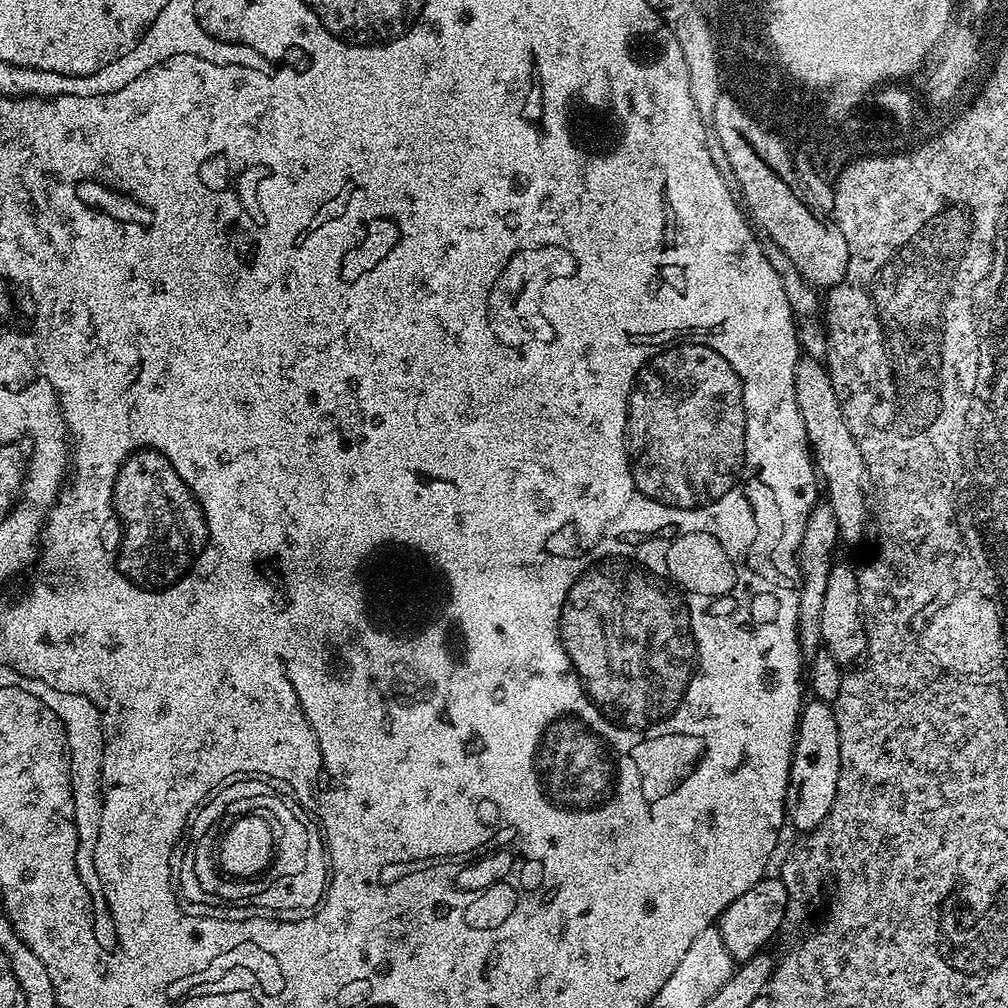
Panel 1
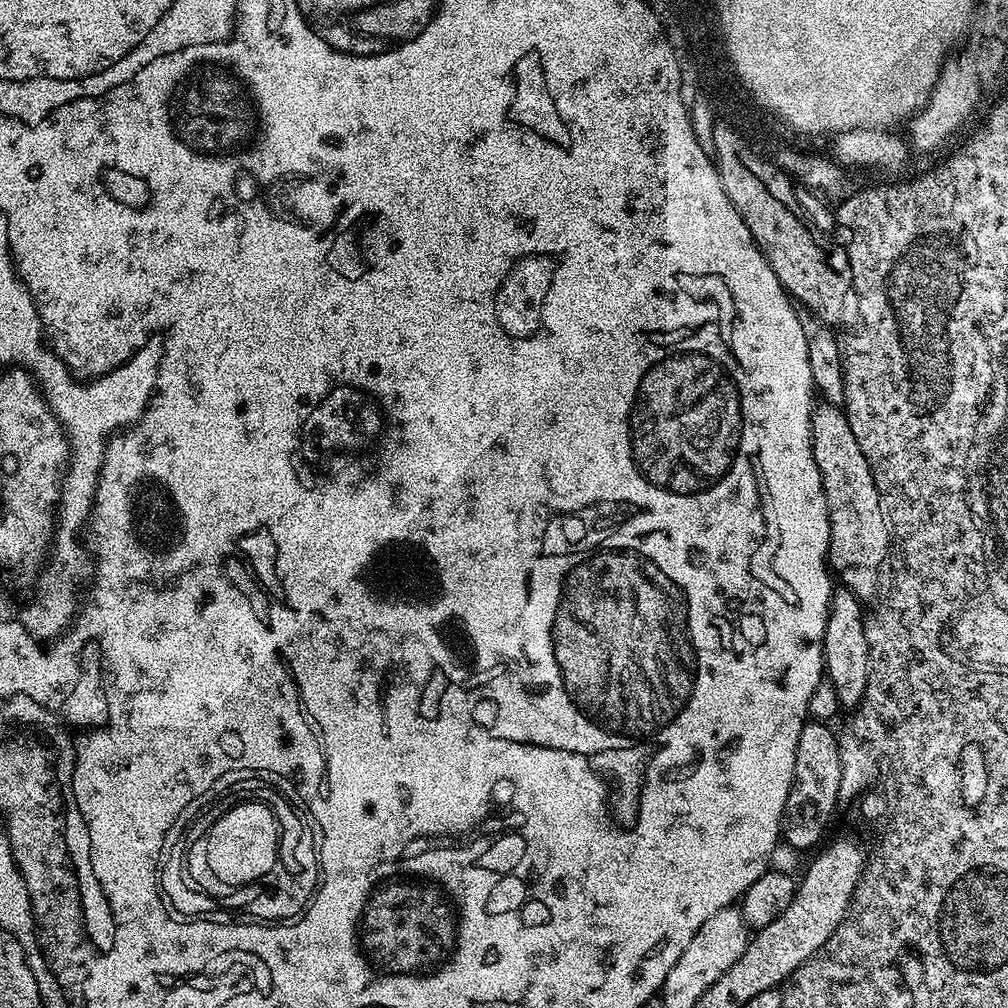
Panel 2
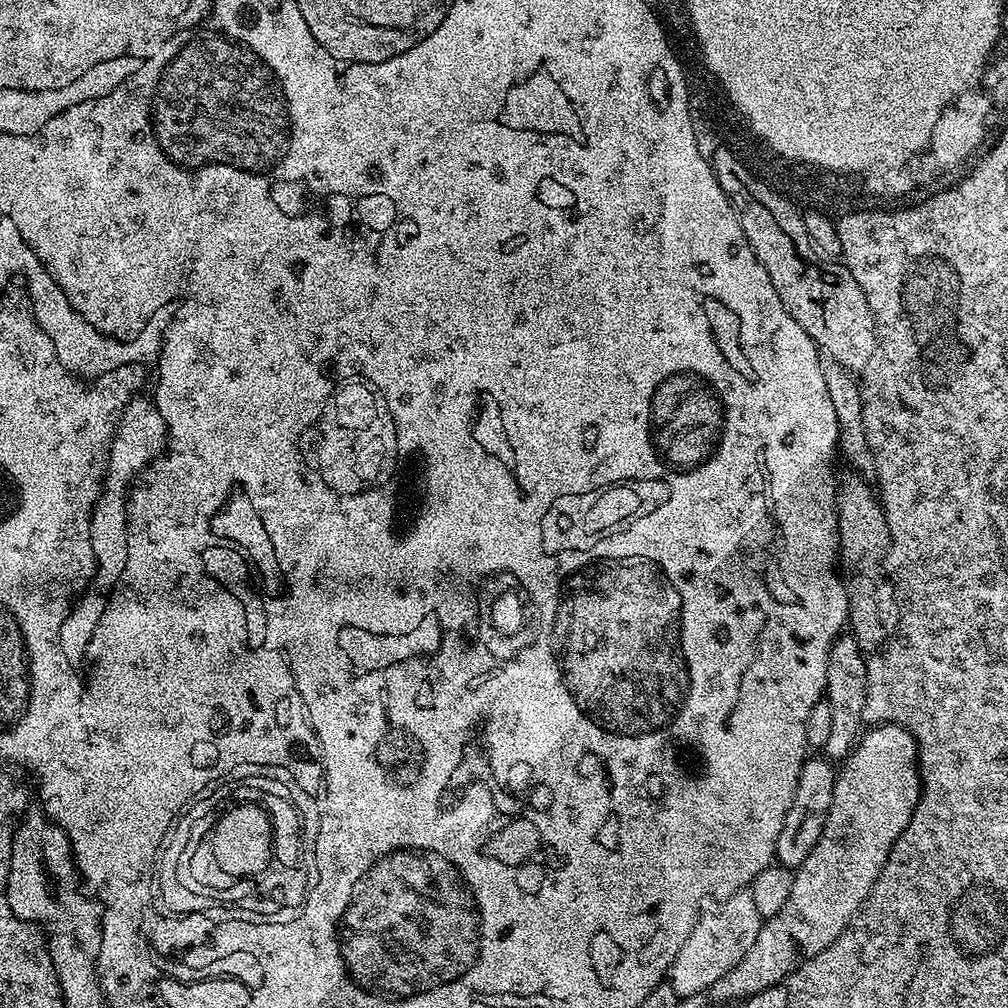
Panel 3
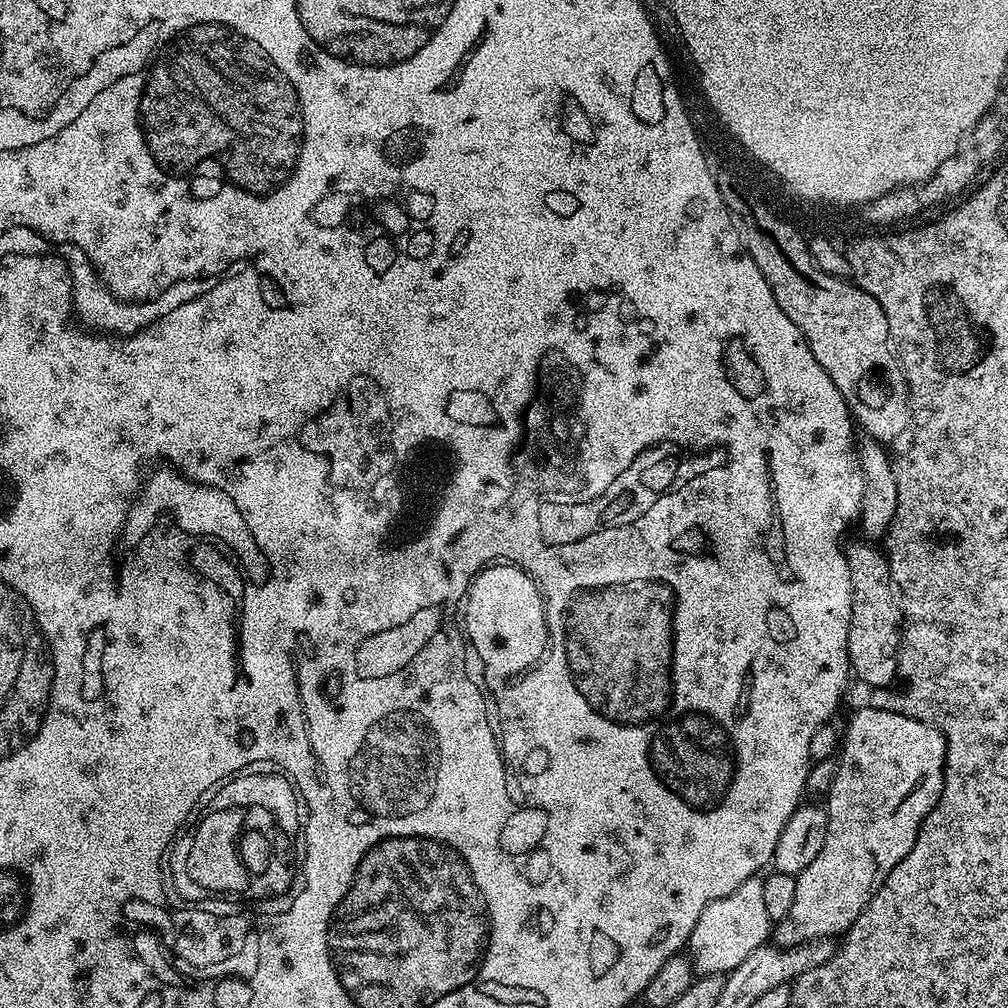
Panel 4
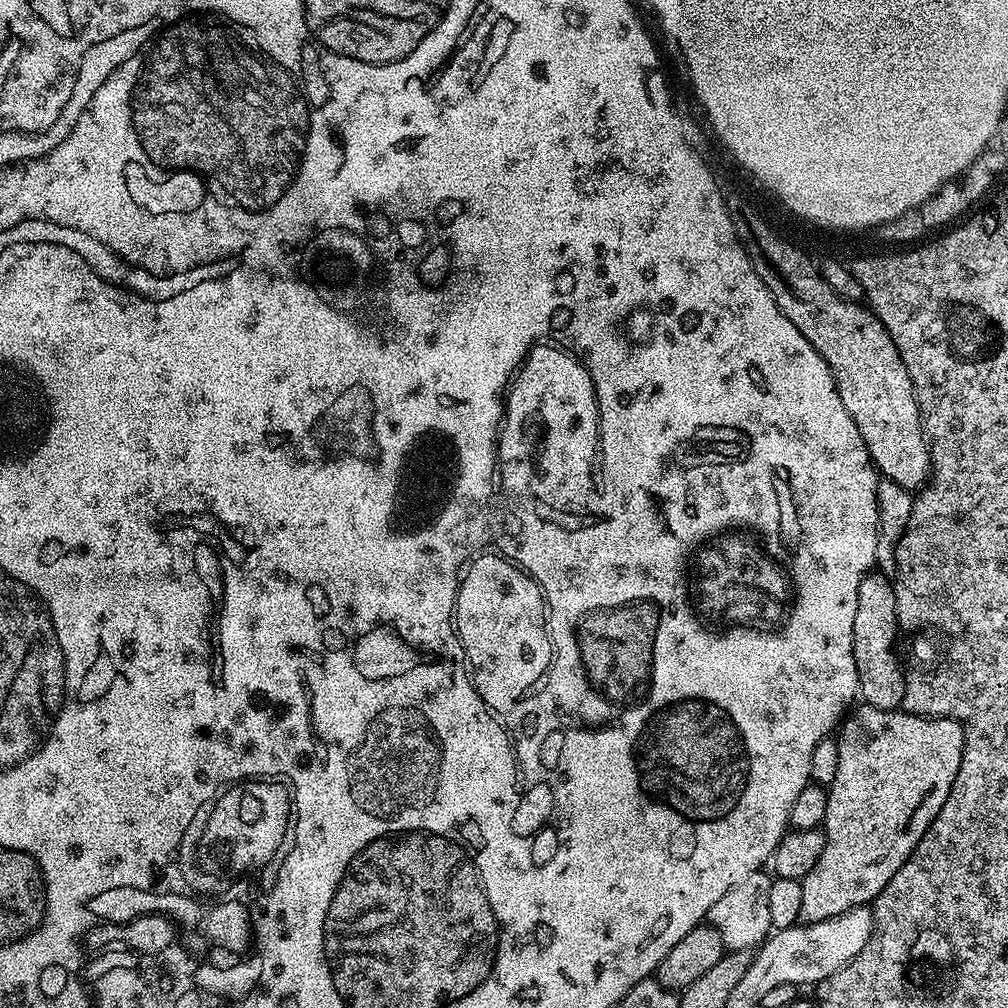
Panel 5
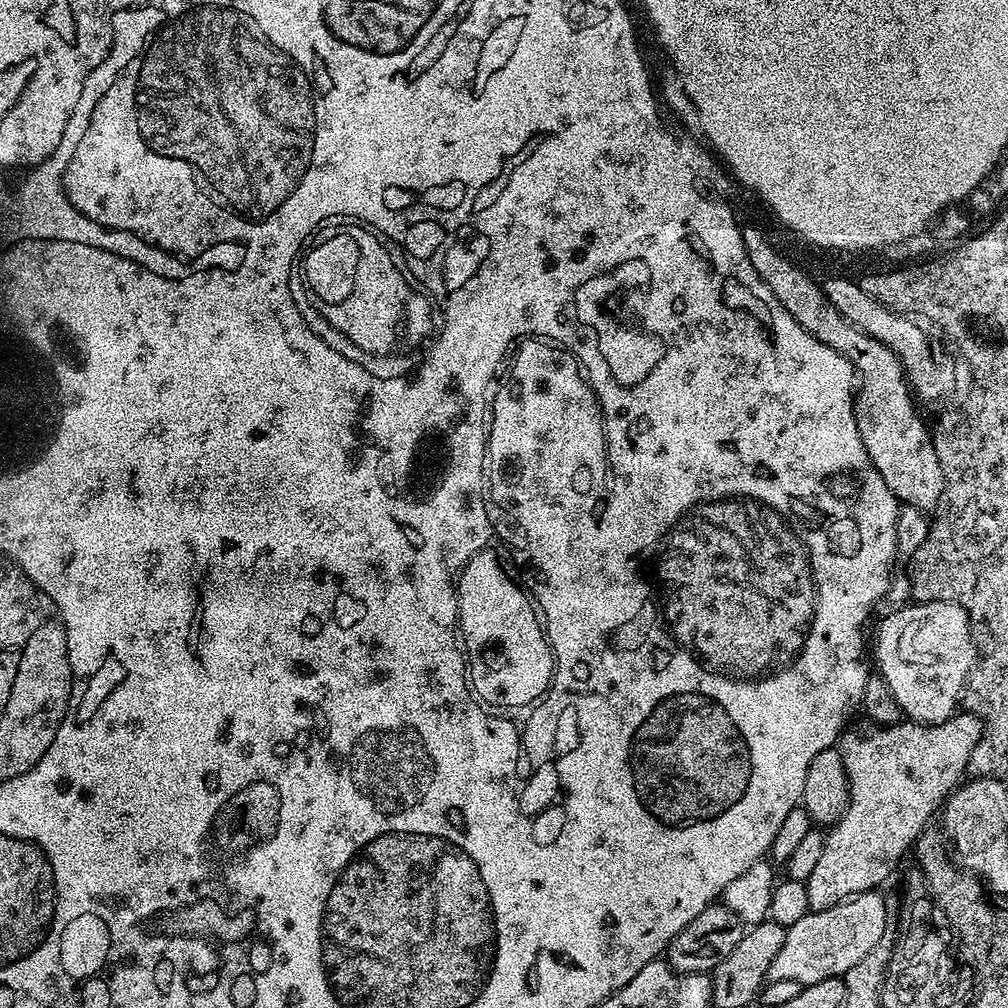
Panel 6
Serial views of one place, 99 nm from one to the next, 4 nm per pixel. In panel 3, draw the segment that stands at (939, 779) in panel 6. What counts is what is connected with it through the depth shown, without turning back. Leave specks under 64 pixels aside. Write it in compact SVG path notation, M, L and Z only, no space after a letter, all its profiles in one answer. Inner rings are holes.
M903 723L880 724L867 732L868 729L856 741L847 759L839 765L830 814L826 818L826 826L822 826L822 838L818 838L818 846L810 850L810 858L806 858L806 862L795 869L796 881L794 886L790 886L790 898L786 898L786 906L761 923L758 938L754 938L750 950L742 954L742 962L738 962L734 970L714 982L710 990L713 1001L728 1000L731 996L741 1001L750 994L758 994L758 990L766 990L766 986L784 984L799 964L814 958L814 954L822 954L826 946L834 943L848 929L849 922L864 905L894 842L902 830L906 830L918 806L921 786L916 740L908 733L907 727Z

